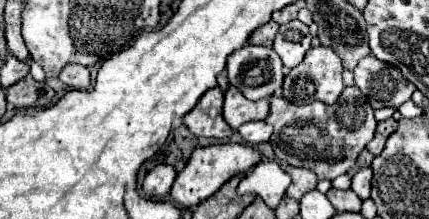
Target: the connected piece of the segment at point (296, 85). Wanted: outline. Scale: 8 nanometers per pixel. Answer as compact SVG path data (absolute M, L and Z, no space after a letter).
M312 47L304 61L290 69L290 73L284 77L284 97L294 103L294 105L310 105L314 101L322 101L326 105L334 105L340 97L340 93L344 91L344 83L342 83L342 61L338 59L338 55L330 49L330 47Z

